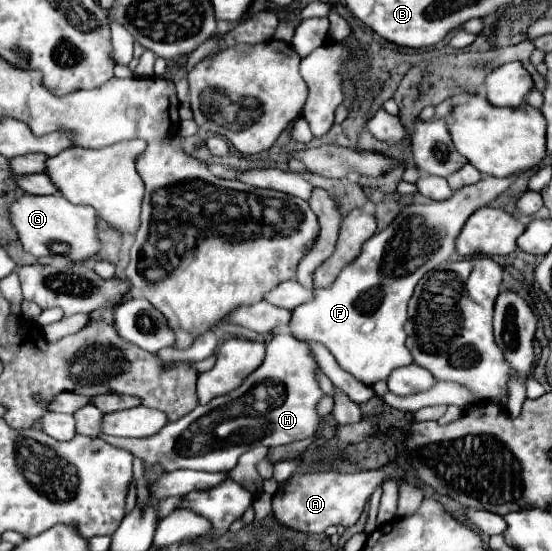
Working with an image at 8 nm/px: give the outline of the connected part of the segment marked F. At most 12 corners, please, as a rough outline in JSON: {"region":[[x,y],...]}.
{"region":[[513,179],[403,207],[293,311],[367,387],[411,365],[415,285]]}

